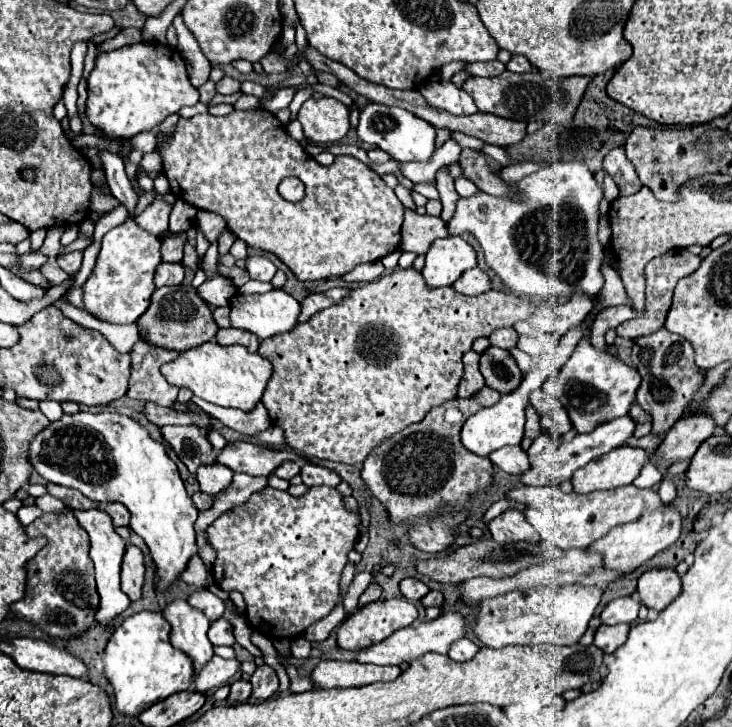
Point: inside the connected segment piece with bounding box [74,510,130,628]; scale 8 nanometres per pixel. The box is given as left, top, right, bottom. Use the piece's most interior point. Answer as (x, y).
(106, 548)

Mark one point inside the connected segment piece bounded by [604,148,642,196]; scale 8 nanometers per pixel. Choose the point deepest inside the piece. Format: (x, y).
(616, 164)

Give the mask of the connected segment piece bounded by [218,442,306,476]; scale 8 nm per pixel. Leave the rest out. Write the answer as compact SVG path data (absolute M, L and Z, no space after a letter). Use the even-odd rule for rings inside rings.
M250 442L228 444L218 456L220 464L228 466L234 472L244 472L248 476L270 476L274 468L278 468L286 460L298 462L300 466L306 464L304 458L292 452L274 452Z

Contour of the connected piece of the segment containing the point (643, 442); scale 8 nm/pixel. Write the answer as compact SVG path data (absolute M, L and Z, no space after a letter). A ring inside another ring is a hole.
M650 432L650 434L648 434L648 436L644 436L644 438L630 438L626 444L630 444L630 446L638 446L638 448L644 448L646 452L654 454L660 442L662 442L662 438L652 436L652 432Z

